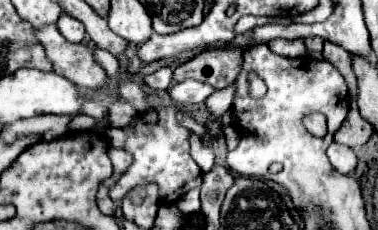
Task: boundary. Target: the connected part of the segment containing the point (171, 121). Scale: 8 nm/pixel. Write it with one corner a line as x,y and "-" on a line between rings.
172,104
172,106
164,106
160,110
142,112
124,128
108,128
106,130
108,146
122,148
122,150
130,152
134,158
134,162
128,166
128,170
110,186
110,198
114,202
120,202
130,188
134,188
138,184
148,184
148,182
156,182
160,186
160,202
164,202
164,204
174,204
190,188
200,186
202,172
200,172
198,164
194,164
190,160
190,142
188,142
190,130
178,122
178,118
176,118
178,114
192,116
186,108

